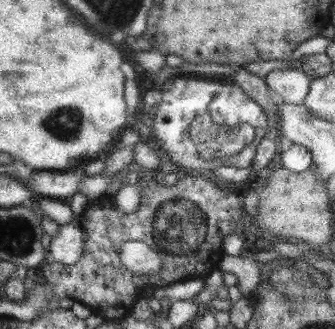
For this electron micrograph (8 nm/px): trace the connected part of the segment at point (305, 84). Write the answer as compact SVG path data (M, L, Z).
M297 68L271 70L263 77L263 80L268 89L278 94L280 101L292 105L303 103L311 84L306 74Z

